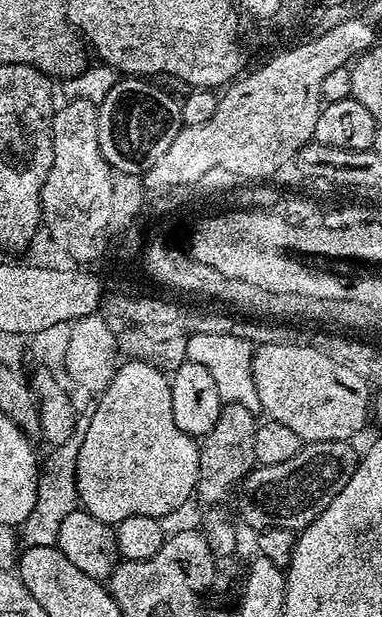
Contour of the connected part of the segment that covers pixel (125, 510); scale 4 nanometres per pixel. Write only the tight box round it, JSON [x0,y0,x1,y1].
[77,360,199,527]

